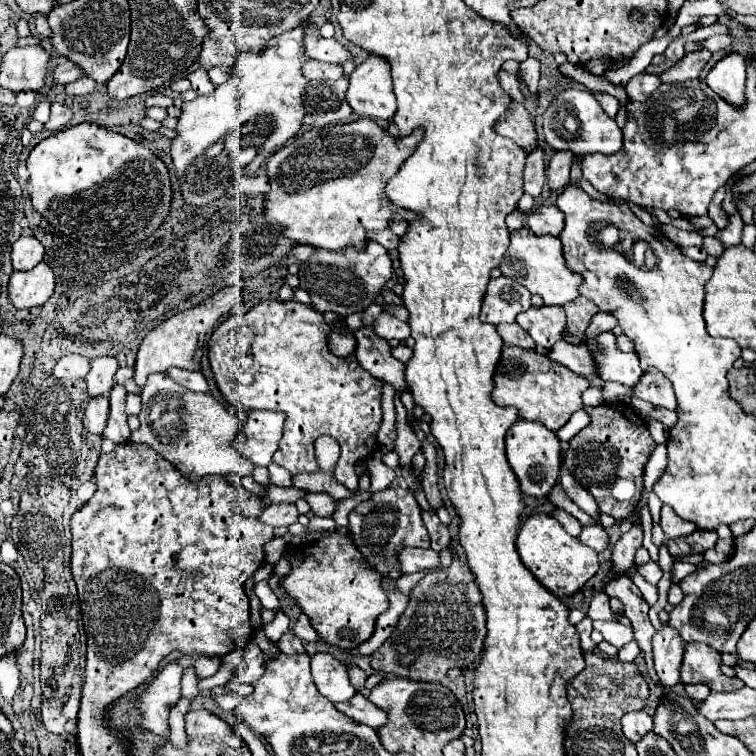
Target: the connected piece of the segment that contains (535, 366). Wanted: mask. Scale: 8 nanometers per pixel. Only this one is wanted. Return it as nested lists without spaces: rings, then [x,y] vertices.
[[[504,346],[500,360],[502,362],[498,362],[494,372],[494,390],[492,390],[494,404],[514,406],[518,408],[524,420],[542,422],[552,432],[562,428],[568,422],[568,418],[582,408],[580,396],[588,388],[586,378],[548,360],[542,354],[518,346]]]

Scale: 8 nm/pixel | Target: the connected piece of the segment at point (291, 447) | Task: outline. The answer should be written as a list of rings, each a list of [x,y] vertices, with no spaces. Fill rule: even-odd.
[[[266,300],[242,316],[230,316],[214,330],[208,342],[210,368],[220,392],[236,408],[282,410],[286,414],[284,438],[272,458],[276,464],[284,466],[292,474],[314,472],[314,442],[318,436],[328,434],[340,444],[336,478],[356,494],[358,476],[354,472],[354,464],[356,460],[370,456],[378,446],[376,434],[382,422],[382,382],[364,372],[354,355],[346,359],[334,356],[328,350],[328,332],[330,326],[312,306],[296,300]],[[244,326],[254,332],[252,358],[258,364],[258,370],[252,380],[240,380],[240,372],[236,372],[236,368],[222,368],[224,342],[228,352],[228,340],[224,340],[226,332]]]

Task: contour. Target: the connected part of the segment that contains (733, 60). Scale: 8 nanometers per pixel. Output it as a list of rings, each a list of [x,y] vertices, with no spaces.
[[[728,54],[708,74],[706,84],[728,104],[744,106],[744,84],[746,84],[746,62],[740,54]]]

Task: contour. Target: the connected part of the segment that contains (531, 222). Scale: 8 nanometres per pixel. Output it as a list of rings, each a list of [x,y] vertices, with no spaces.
[[[538,206],[532,214],[528,214],[528,226],[536,236],[558,236],[564,226],[564,214],[556,206]]]

